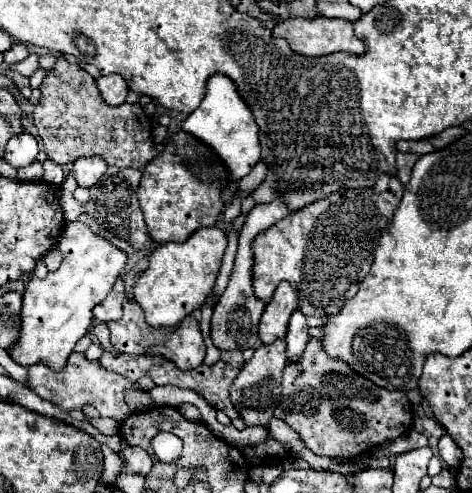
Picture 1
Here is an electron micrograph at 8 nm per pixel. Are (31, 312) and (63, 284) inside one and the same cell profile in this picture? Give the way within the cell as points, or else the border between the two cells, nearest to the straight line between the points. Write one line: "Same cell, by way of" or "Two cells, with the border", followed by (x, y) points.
Same cell, by way of (35, 311), (40, 299)

